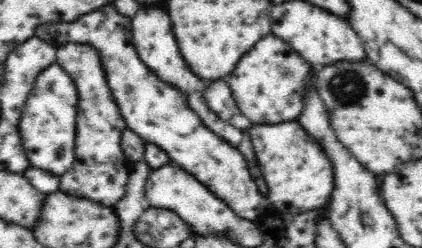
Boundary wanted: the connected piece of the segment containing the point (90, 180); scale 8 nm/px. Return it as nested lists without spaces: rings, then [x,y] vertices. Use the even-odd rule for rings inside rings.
[[[66,44],[58,50],[57,62],[72,77],[80,98],[76,116],[76,166],[60,178],[60,192],[113,207],[124,196],[131,169],[126,166],[128,158],[120,148],[120,138],[127,125],[110,94],[100,55],[92,46]]]

